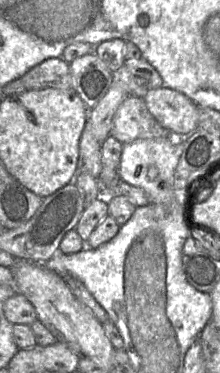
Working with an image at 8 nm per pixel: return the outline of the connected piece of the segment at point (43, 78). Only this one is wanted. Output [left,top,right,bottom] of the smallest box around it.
[21,57,73,90]

